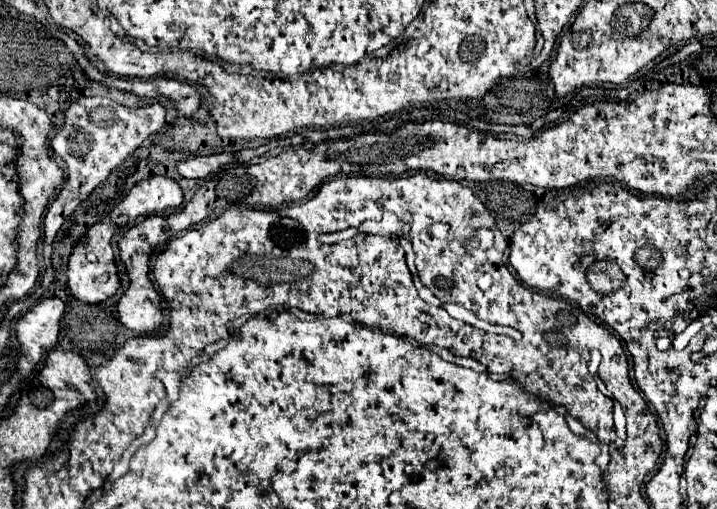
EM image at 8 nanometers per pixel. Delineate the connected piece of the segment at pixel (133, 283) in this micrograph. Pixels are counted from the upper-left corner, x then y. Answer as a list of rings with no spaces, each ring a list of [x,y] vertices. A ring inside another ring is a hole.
[[[131,228],[119,240],[119,250],[121,250],[121,260],[129,272],[129,288],[119,300],[119,320],[123,326],[127,326],[139,334],[145,334],[145,336],[157,334],[161,324],[163,324],[163,306],[161,306],[163,298],[161,298],[161,292],[155,290],[153,282],[149,280],[149,258],[153,254],[153,248],[143,250],[141,254],[133,254],[133,228]]]

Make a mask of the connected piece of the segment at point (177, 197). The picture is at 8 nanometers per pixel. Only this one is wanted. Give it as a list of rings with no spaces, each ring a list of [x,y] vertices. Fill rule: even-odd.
[[[151,176],[131,188],[129,196],[117,206],[127,220],[137,220],[139,216],[149,216],[165,208],[177,208],[183,202],[183,192],[179,184],[167,176]]]

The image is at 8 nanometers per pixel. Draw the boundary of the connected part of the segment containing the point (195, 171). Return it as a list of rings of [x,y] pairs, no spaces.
[[[222,152],[219,154],[211,154],[211,156],[197,156],[197,158],[191,158],[183,164],[177,166],[179,174],[185,176],[185,178],[207,178],[209,174],[217,172],[221,166],[235,162],[236,158],[234,154],[228,152]]]

